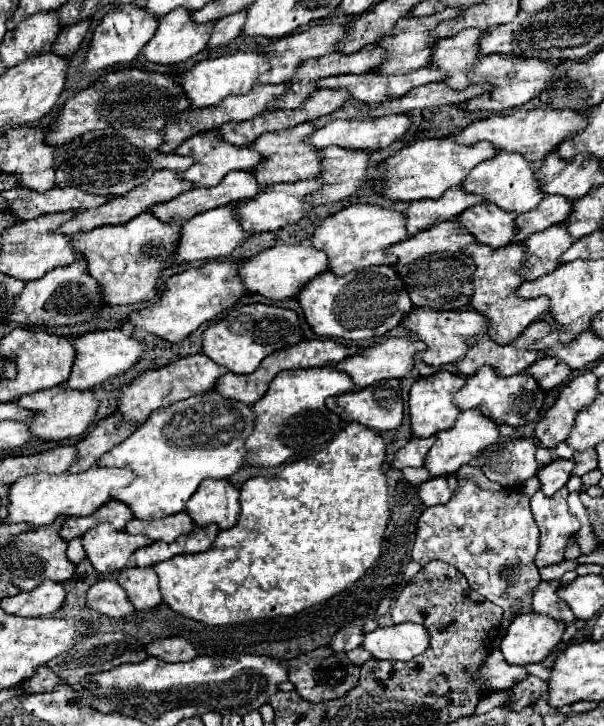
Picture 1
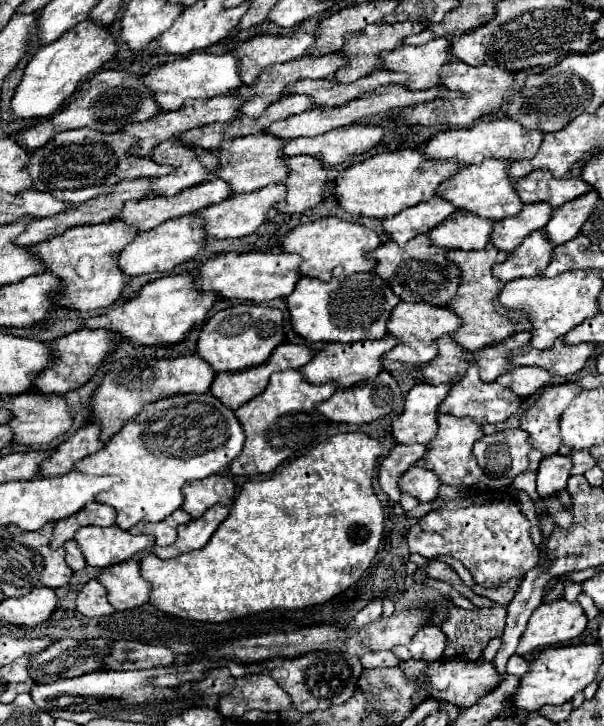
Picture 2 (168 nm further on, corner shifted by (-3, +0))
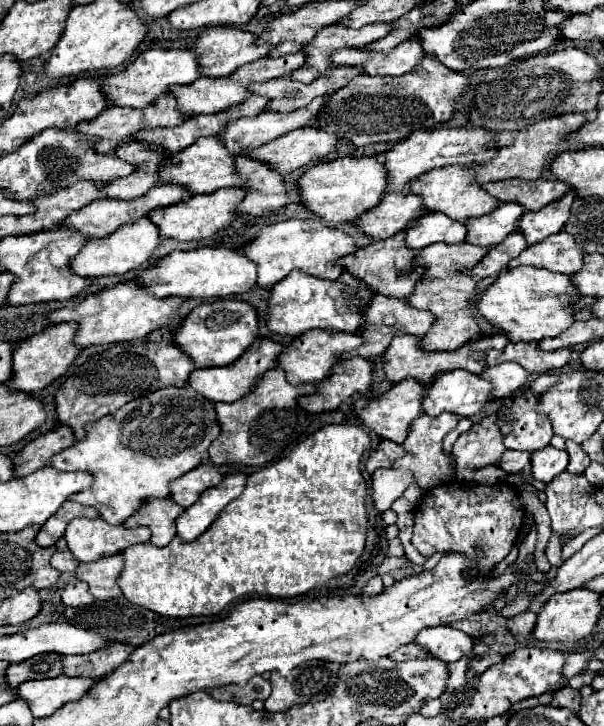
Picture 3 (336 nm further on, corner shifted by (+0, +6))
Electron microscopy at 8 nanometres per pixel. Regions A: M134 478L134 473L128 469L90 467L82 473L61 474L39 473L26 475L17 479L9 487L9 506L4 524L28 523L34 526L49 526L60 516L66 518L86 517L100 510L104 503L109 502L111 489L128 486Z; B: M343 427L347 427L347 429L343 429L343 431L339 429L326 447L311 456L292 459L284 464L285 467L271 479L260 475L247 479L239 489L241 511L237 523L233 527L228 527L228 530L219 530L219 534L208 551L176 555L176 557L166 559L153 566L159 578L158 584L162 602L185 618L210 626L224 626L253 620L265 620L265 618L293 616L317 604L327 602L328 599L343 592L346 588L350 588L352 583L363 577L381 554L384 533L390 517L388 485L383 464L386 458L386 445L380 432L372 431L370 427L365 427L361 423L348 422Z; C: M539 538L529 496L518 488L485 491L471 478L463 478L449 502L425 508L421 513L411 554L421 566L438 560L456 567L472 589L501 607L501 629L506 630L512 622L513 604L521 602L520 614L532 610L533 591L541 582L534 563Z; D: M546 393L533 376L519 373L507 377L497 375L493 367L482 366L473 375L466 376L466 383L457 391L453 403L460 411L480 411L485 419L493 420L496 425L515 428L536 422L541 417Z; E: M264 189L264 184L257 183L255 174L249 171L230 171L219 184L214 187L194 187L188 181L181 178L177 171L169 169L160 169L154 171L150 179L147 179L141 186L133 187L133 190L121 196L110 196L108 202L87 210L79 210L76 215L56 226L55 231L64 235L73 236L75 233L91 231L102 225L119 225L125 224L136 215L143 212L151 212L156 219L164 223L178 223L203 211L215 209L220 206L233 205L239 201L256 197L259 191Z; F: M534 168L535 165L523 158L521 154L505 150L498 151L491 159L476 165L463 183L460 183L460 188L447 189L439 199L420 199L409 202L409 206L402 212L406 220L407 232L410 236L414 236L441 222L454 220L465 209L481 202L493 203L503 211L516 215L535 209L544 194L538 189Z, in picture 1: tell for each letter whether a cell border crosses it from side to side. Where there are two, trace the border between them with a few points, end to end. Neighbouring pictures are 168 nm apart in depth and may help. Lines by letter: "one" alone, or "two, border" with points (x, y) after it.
A: one
B: one
C: one
D: one
E: two, border (193, 186), (191, 189), (185, 190), (169, 200), (153, 204), (148, 209), (149, 211)
F: two, border (459, 188), (472, 194), (478, 194), (483, 201)

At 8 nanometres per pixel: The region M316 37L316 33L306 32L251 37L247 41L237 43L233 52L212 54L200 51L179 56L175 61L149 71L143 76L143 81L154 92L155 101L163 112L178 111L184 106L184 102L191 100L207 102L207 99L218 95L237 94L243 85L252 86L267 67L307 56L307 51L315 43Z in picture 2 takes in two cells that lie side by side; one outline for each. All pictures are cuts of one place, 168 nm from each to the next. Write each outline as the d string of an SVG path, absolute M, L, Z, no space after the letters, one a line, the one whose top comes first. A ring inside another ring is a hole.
M294 32L290 35L260 35L237 43L233 52L243 64L243 85L252 86L267 67L307 56L316 37L316 33Z
M200 51L155 67L143 76L143 81L154 92L155 101L163 112L178 111L187 101L207 102L218 95L237 94L243 88L241 70L243 64L234 52L212 54Z

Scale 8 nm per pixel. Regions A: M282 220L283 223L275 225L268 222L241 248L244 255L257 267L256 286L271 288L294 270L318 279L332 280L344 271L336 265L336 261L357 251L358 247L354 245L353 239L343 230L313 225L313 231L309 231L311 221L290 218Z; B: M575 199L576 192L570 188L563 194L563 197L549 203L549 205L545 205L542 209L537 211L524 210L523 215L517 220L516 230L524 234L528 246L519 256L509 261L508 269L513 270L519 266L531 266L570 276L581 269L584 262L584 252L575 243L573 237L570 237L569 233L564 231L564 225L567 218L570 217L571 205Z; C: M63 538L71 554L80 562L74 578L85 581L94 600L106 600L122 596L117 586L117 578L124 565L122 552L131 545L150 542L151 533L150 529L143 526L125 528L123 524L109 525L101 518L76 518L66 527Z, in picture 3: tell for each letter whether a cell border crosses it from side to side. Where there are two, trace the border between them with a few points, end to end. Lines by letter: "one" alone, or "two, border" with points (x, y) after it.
A: one
B: two, border (563, 230), (558, 230), (542, 240), (528, 245)
C: two, border (121, 554), (115, 553), (103, 556), (97, 560), (80, 563)

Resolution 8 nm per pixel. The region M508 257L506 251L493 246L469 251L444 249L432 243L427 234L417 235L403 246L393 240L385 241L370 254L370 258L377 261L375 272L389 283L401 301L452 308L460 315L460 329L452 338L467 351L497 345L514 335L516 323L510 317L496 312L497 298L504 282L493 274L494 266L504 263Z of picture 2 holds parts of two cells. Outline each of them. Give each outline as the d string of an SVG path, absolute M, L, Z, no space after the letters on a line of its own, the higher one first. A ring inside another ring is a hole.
M427 234L417 235L413 237L403 246L398 245L393 240L388 240L378 246L377 249L371 251L370 258L377 261L375 272L381 277L382 280L389 283L392 291L396 292L396 295L400 297L401 301L406 303L428 303L429 305L435 305L438 307L449 308L449 303L455 300L456 292L460 284L463 284L462 270L456 262L448 260L448 249L444 247L437 247L432 243L432 239Z
M488 246L481 250L463 251L462 249L451 249L447 253L448 260L456 262L462 270L462 282L456 292L455 300L449 303L449 308L460 315L461 326L452 338L456 343L467 351L476 351L491 345L497 345L504 341L507 337L514 335L516 323L496 312L497 298L503 288L504 282L500 281L493 274L493 269L498 263L504 263L508 259L509 254L497 247Z

